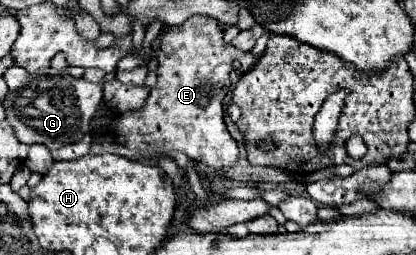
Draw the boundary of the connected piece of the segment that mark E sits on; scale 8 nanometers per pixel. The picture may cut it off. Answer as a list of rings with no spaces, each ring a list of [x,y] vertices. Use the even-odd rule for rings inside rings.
[[[191,16],[181,26],[173,26],[173,28],[165,26],[161,30],[161,42],[159,42],[159,50],[155,56],[159,62],[157,84],[155,88],[151,88],[143,108],[117,114],[111,126],[115,142],[131,150],[157,150],[157,152],[179,150],[179,152],[185,152],[189,158],[203,162],[211,168],[235,166],[239,158],[239,150],[237,150],[237,142],[231,138],[227,124],[223,120],[225,116],[223,100],[231,86],[229,74],[233,70],[233,60],[239,56],[241,56],[239,48],[235,48],[233,44],[225,44],[223,28],[215,22],[215,18]]]

